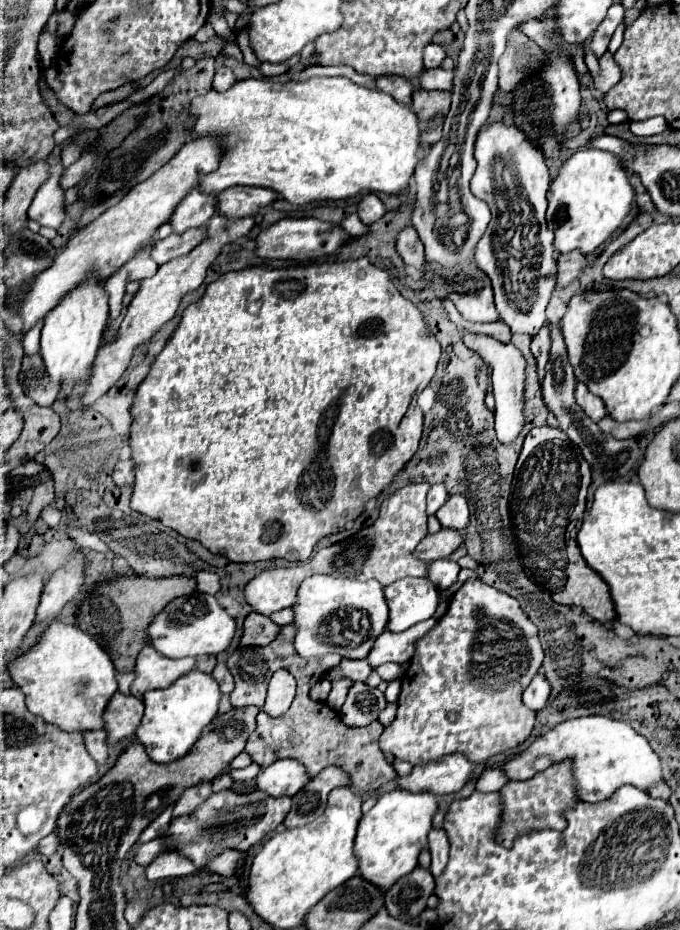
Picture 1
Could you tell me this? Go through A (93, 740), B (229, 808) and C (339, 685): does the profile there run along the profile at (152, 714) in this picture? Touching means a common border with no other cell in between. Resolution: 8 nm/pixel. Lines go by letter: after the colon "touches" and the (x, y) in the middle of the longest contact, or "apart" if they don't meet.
A: apart
B: apart
C: apart

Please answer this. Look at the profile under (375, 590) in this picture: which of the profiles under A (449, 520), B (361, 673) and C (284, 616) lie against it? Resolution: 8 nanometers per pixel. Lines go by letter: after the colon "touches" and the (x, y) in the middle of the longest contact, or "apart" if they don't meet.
A: apart
B: touches (354, 659)
C: touches (294, 614)

